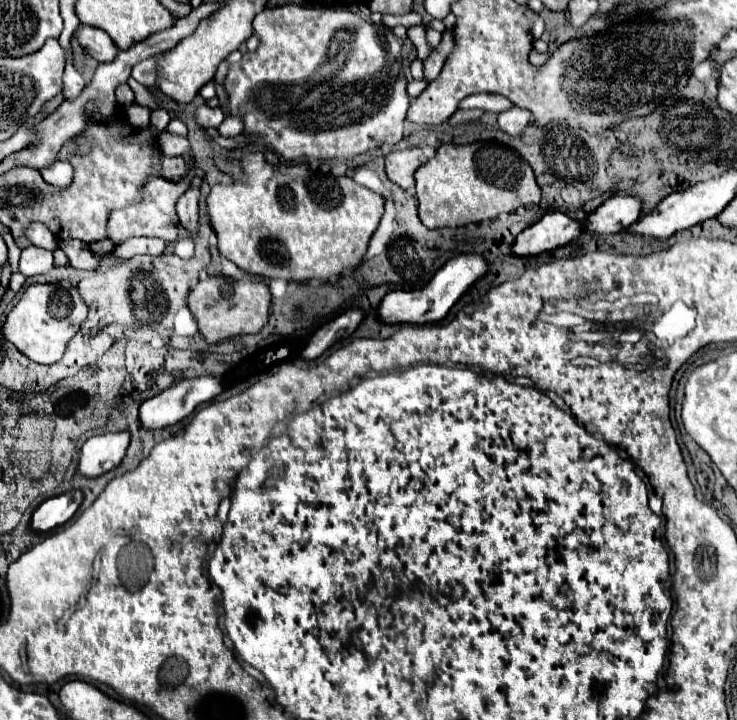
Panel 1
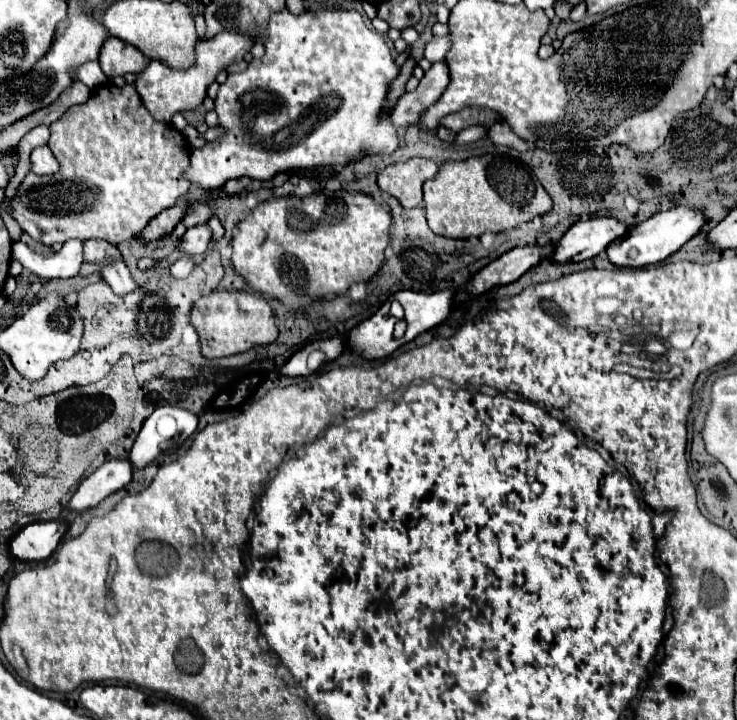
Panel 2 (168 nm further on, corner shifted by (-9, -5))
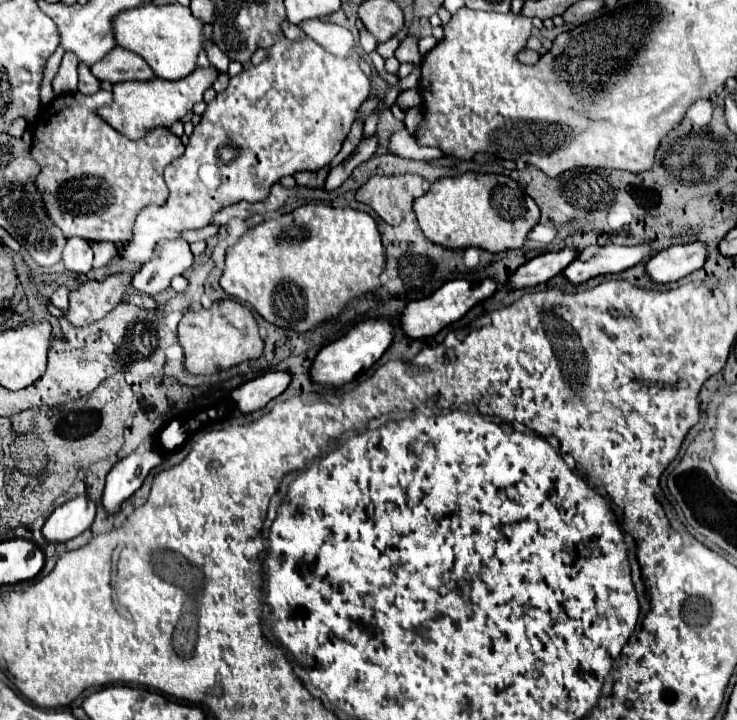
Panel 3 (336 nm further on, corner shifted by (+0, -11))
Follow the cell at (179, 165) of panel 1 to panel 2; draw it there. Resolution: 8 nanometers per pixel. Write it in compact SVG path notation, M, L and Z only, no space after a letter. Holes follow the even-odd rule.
M131 83L123 87L97 87L85 103L69 107L55 123L49 125L49 129L51 137L47 145L51 151L55 151L59 171L43 177L29 173L17 189L13 211L5 201L1 203L1 207L21 225L21 229L43 245L65 243L69 239L103 239L111 245L119 245L135 239L153 217L173 207L175 201L189 189L189 181L185 181L181 175L189 167L187 139L171 123L161 123L151 117L141 105Z

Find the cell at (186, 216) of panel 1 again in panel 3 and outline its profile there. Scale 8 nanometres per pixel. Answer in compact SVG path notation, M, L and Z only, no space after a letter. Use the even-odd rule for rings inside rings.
M184 239L162 241L156 245L154 257L142 265L134 275L132 285L136 291L154 295L164 291L170 285L170 279L182 275L192 265L192 251Z

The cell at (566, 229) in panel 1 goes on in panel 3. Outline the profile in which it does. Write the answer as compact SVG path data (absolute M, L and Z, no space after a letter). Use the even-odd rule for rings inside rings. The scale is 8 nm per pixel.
M494 277L470 283L468 279L454 279L444 283L438 291L434 291L430 297L420 299L420 301L410 301L402 313L402 331L412 337L412 339L422 339L422 337L432 337L436 335L440 329L444 329L446 325L462 319L476 303L488 299L494 295L498 287L498 281Z

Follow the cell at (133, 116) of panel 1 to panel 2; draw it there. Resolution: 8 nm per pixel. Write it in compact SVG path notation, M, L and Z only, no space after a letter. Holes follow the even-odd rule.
M227 31L227 33L215 35L213 39L205 39L197 43L195 47L197 63L191 69L169 69L161 61L151 61L141 73L137 73L137 79L135 79L135 89L141 97L141 103L157 121L163 121L163 123L169 123L177 111L197 109L207 95L207 87L215 81L219 71L227 69L233 63L239 63L253 43L255 39L249 35Z

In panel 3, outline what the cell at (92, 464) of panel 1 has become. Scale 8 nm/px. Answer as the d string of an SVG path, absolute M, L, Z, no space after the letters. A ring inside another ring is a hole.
M78 495L56 507L44 523L44 537L52 543L68 541L92 525L96 517L96 501L88 495Z

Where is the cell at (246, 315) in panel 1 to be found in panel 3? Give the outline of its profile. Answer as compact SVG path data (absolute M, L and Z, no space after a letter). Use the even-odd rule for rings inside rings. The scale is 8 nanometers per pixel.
M234 299L216 301L210 309L186 311L178 323L178 343L184 347L184 367L194 375L210 375L242 361L258 359L264 349L252 311Z

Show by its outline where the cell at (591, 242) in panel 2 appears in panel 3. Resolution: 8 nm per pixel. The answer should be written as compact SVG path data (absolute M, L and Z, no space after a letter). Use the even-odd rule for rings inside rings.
M568 245L560 251L550 251L550 253L542 253L534 259L530 259L528 263L524 263L522 267L518 267L518 271L514 273L514 277L510 279L512 287L534 287L538 283L546 283L548 279L560 275L572 261L576 259L576 247Z

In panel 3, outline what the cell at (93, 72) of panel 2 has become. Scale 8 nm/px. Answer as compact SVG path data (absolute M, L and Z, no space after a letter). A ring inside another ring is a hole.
M66 53L62 57L60 69L52 81L52 87L54 87L56 97L60 97L60 95L76 93L76 85L78 85L78 63L76 63L74 55Z

